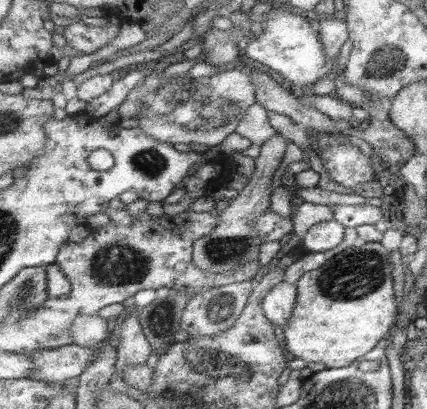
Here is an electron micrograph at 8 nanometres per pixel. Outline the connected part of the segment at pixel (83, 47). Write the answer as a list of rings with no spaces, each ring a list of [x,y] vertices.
[[[75,20],[66,26],[62,36],[66,39],[66,43],[77,51],[77,55],[91,54],[109,44],[111,40],[115,40],[119,34],[119,27],[110,22],[98,27]]]

